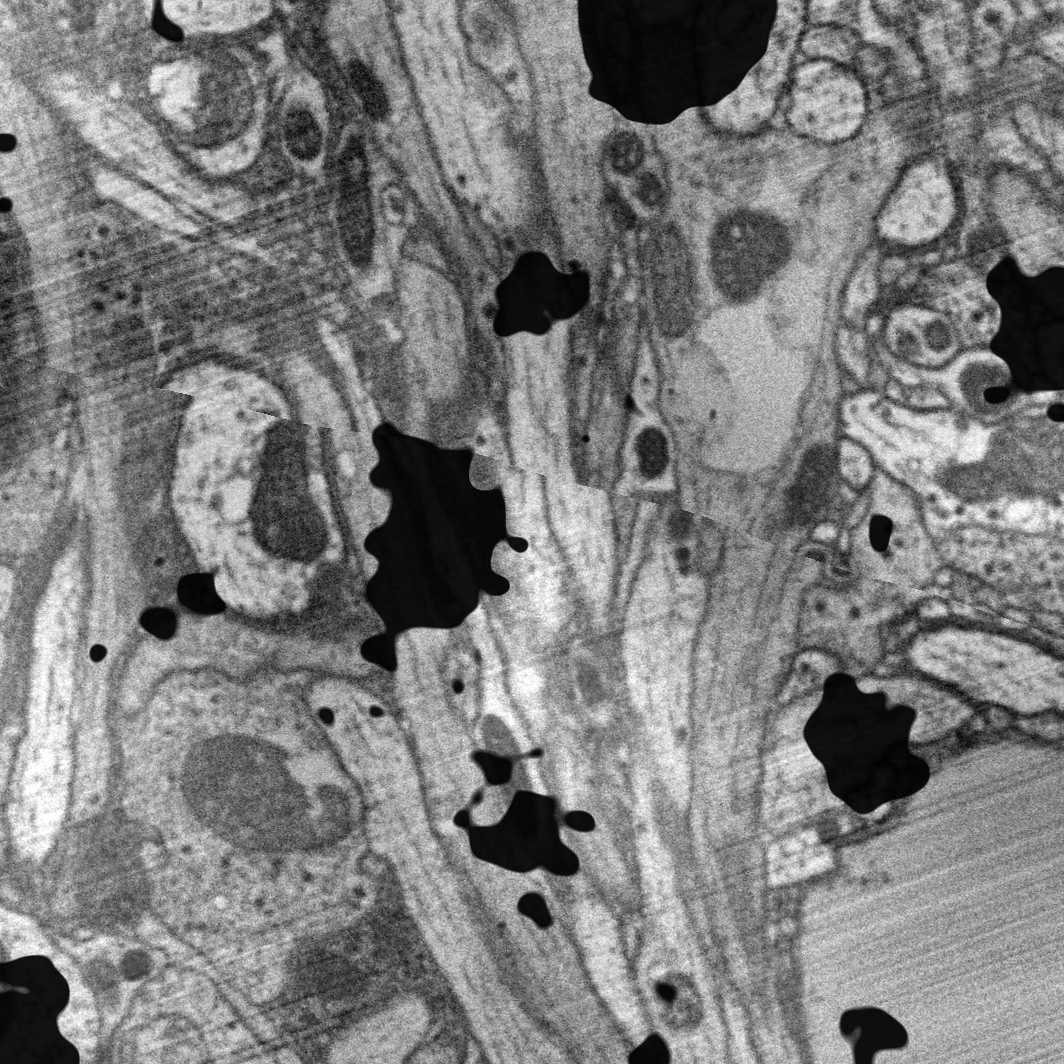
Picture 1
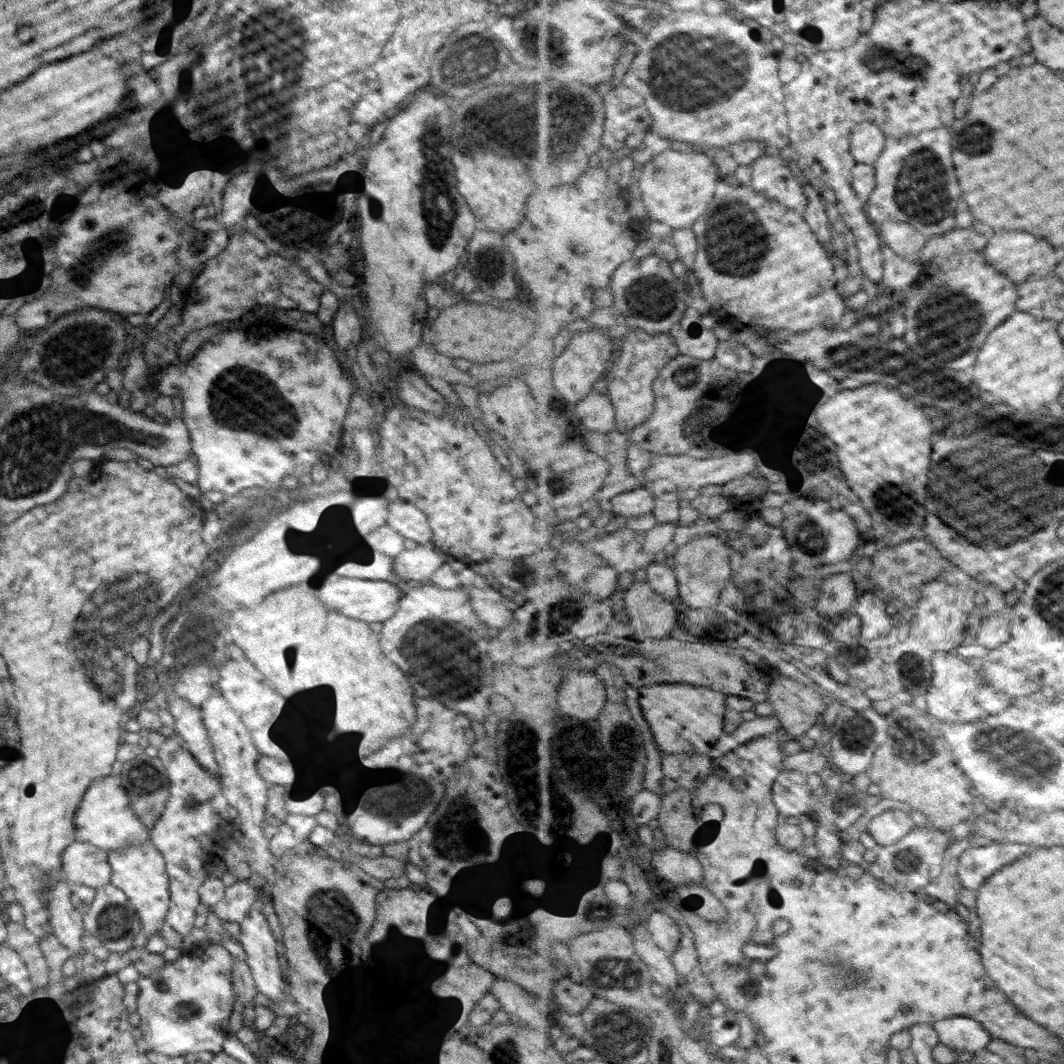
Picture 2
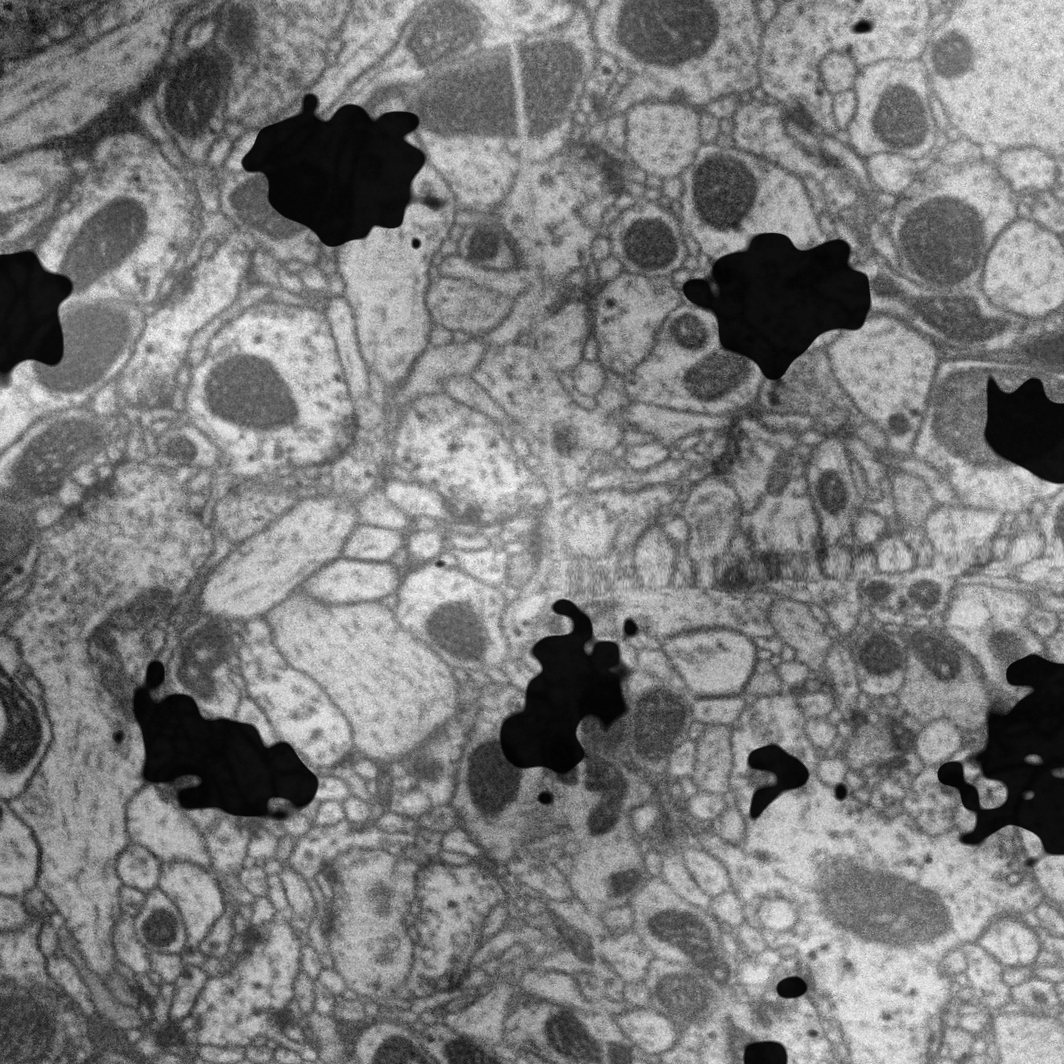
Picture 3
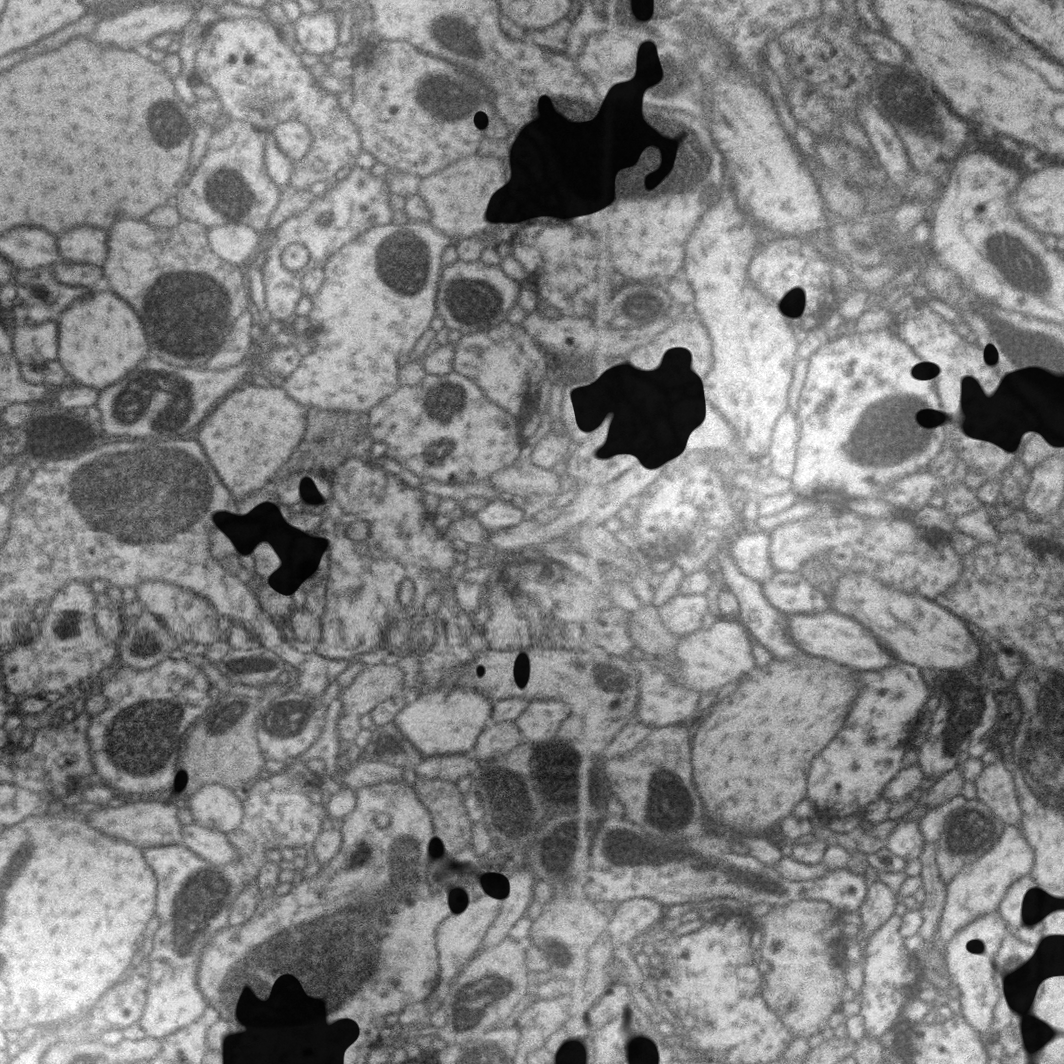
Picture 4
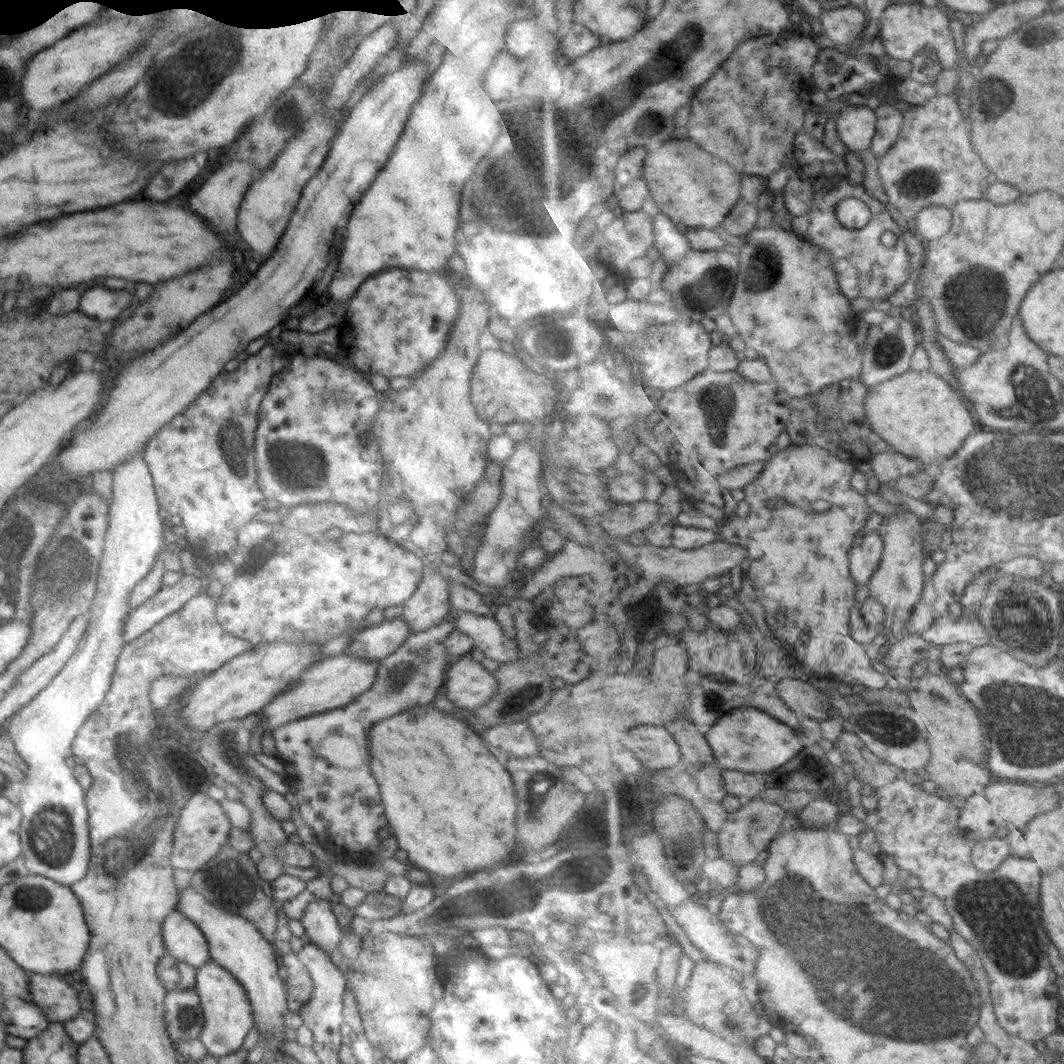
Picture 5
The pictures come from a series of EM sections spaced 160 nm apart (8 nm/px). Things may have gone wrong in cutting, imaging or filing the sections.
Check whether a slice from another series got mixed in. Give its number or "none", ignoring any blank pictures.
1

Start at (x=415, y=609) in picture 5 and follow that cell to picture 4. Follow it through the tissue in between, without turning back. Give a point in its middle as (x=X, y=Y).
(x=750, y=553)

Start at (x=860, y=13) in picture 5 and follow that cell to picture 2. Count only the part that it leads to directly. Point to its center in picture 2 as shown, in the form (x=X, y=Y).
(x=821, y=20)

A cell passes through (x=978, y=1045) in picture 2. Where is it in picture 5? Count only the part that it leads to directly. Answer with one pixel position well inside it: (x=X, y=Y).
(x=1000, y=913)

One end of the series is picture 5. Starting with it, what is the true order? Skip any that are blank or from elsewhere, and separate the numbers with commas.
5, 4, 3, 2

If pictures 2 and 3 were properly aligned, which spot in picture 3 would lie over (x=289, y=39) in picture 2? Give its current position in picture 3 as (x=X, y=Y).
(x=257, y=25)

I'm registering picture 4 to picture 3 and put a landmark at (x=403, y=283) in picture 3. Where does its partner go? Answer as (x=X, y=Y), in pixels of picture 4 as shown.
(x=732, y=330)

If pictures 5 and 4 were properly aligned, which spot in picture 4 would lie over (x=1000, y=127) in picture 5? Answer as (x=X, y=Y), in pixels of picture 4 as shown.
(x=157, y=142)

